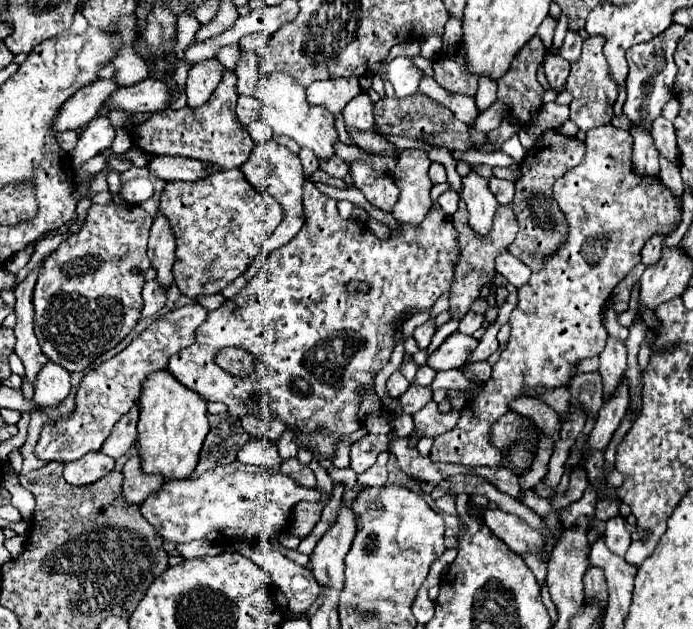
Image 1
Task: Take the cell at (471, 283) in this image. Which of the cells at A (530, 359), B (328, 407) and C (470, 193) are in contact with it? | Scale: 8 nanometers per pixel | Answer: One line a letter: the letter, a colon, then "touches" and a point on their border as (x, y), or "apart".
A: apart
B: touches (459, 248)
C: touches (472, 228)

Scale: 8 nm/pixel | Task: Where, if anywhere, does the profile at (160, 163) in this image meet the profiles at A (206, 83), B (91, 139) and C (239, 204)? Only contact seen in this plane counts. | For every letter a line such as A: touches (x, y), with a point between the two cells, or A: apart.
A: apart
B: apart
C: touches (189, 180)

